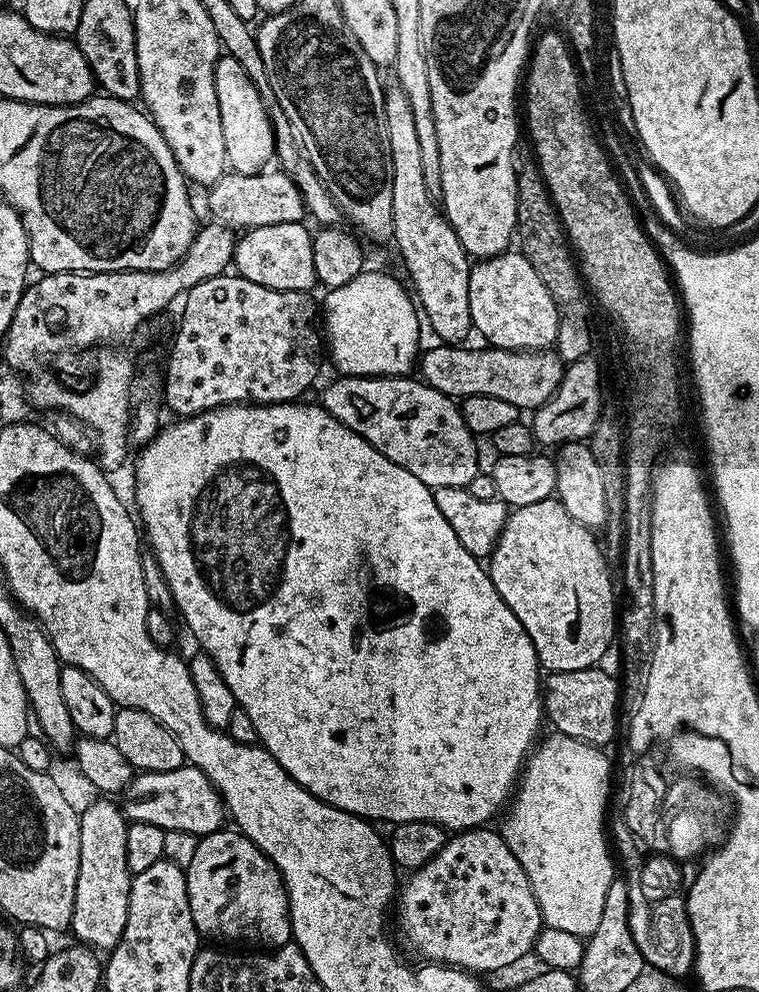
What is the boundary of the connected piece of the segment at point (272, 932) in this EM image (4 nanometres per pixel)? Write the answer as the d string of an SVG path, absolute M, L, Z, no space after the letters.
M221 830L199 837L200 845L194 850L194 862L186 869L188 901L194 926L201 937L213 936L216 940L233 940L236 944L257 944L260 950L275 950L292 940L292 923L288 917L288 895L276 867L266 859L262 850L254 846L239 831Z

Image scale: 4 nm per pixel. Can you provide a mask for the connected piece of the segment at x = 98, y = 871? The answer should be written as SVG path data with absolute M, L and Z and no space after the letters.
M108 798L96 799L100 800L80 812L80 861L70 932L89 949L111 950L122 938L130 906L134 874L126 862L126 830L129 821L119 803L111 804Z

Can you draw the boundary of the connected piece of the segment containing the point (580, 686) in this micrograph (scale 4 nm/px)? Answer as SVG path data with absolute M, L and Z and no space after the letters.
M597 666L595 668L583 668L582 670L566 670L565 672L548 672L542 680L542 695L544 698L544 715L547 723L552 723L551 726L555 731L566 734L570 738L578 738L587 744L594 744L597 746L608 746L608 743L616 736L616 715L622 712L622 684L615 675L612 676L608 672L603 672L603 667Z

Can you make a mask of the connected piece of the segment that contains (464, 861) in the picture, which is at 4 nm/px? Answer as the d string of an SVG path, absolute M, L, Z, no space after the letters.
M481 826L470 828L467 832L457 832L449 835L448 841L442 846L442 850L438 850L438 854L434 854L434 858L430 858L430 862L426 862L426 866L415 869L409 875L412 877L405 884L403 881L399 885L398 899L394 904L394 920L396 916L396 924L400 927L405 942L421 956L419 958L421 961L435 962L445 966L462 968L465 972L481 974L480 972L496 972L499 968L506 967L507 964L516 964L527 952L529 955L535 949L542 921L540 919L540 907L534 898L534 890L526 878L526 870L522 870L518 858L514 858L514 854L510 850L510 846L506 846L503 835L499 831L491 832L490 829L491 827Z

